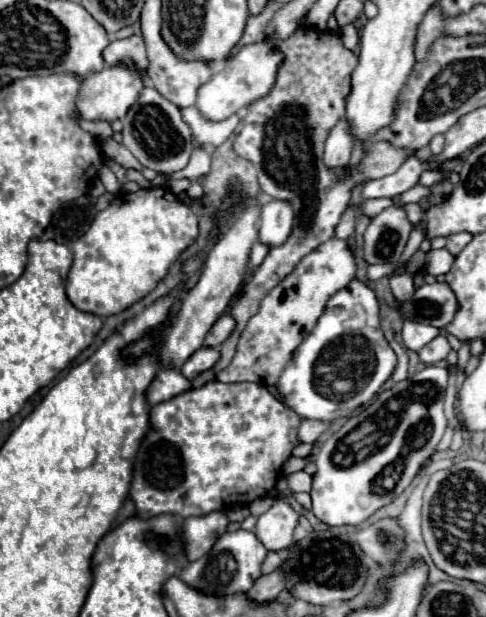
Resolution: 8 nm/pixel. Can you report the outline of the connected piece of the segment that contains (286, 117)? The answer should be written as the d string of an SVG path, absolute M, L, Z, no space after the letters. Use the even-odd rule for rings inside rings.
M298 27L288 39L276 41L276 47L286 55L282 67L278 69L276 83L272 91L248 105L244 127L234 141L234 149L240 157L250 159L258 171L258 183L264 193L274 199L286 199L292 203L296 211L296 221L292 235L280 247L272 247L262 261L262 265L252 273L238 297L230 307L230 315L236 319L234 333L220 347L220 361L214 369L202 373L192 387L204 385L212 379L220 369L228 367L232 355L236 353L236 343L240 333L244 331L248 319L256 315L260 309L260 299L276 287L286 275L294 271L294 267L304 259L304 255L312 253L320 243L326 243L334 237L334 227L350 203L350 191L356 183L368 179L380 179L394 173L410 155L408 151L396 151L396 147L388 147L388 143L370 145L368 153L364 153L358 173L350 173L344 181L344 171L332 171L322 163L324 143L328 139L328 131L336 127L336 123L344 117L344 99L350 91L350 75L358 63L356 55L348 51L336 33L318 31L314 27Z

